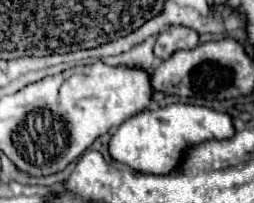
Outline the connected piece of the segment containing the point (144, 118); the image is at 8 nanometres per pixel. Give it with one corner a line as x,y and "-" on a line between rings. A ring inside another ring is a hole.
171,104
165,108
145,110
125,120
109,140
109,154
113,160
127,164
129,168
145,174
167,174
177,168
181,154
187,146
201,144
205,140
225,140
235,134
229,114
215,112
205,106

